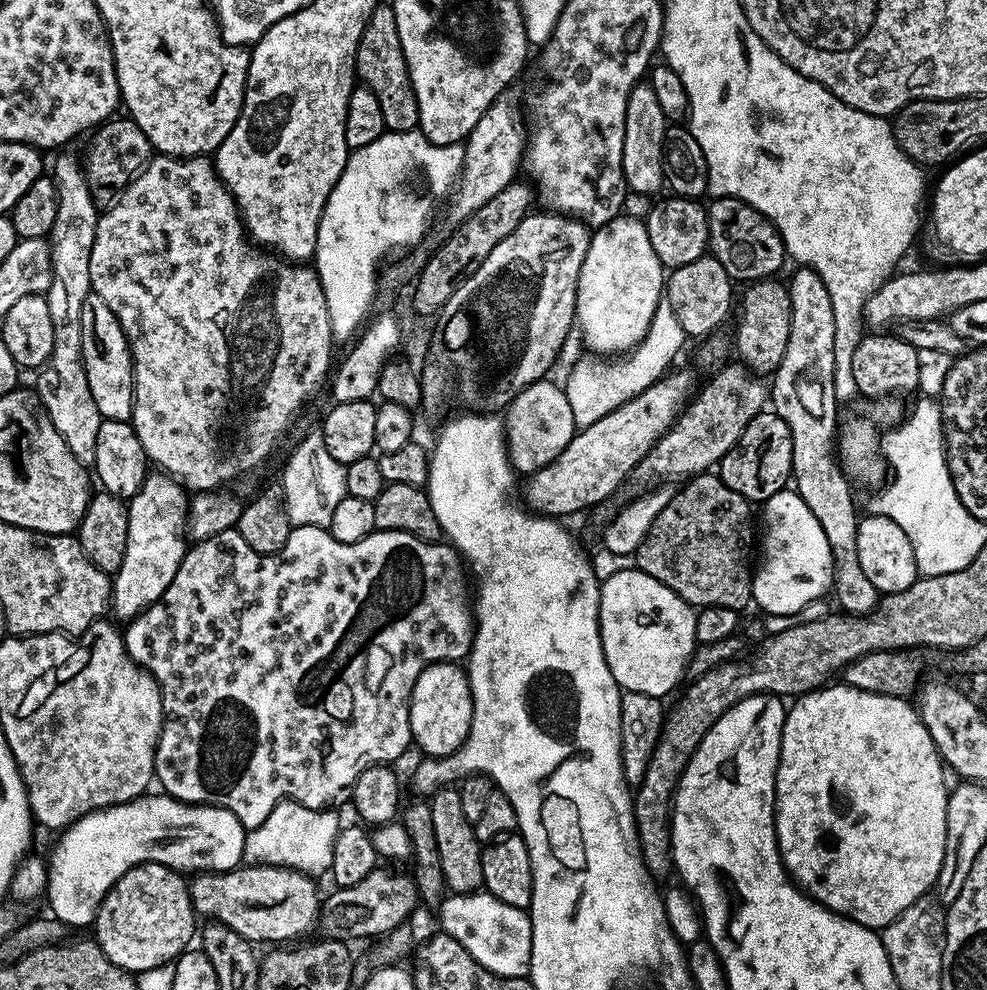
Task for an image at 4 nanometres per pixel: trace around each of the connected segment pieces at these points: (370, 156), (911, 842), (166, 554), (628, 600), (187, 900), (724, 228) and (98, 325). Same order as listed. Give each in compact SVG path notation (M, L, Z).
M418 130L385 131L374 142L353 149L346 166L332 187L323 206L316 228L316 250L314 265L318 283L326 298L326 310L332 323L333 337L348 336L360 324L360 319L372 304L372 295L378 291L378 269L376 263L387 248L412 240L423 230L424 216L420 213L420 174L434 195L440 196L449 191L464 162L464 148L460 144L431 144Z
M843 682L831 684L804 693L793 703L796 704L793 708L791 705L787 709L784 729L780 735L780 766L776 769L776 843L780 846L780 858L787 875L817 904L824 905L864 928L882 930L921 896L927 896L933 891L940 867L944 864L948 837L946 810L950 795L949 789L944 789L946 768L940 759L940 751L920 720L919 711L913 705L911 708L907 699L858 690Z
M170 476L161 477L157 482L147 479L127 501L128 542L124 545L120 566L114 572L120 577L120 599L114 602L117 609L124 609L130 603L144 606L158 600L170 586L184 558L186 512L183 507L180 509L180 503L185 503L186 492Z
M635 566L624 568L621 572L616 572L613 576L608 576L599 585L600 590L600 641L602 642L602 650L604 657L608 663L610 674L620 685L624 692L641 692L642 694L650 694L651 696L667 697L666 694L680 680L680 675L684 672L684 663L688 660L688 655L698 648L696 643L696 614L697 609L693 605L687 604L681 596L676 596L667 588L665 584L659 584L654 578L650 578L650 574L641 572Z
M137 864L116 880L116 885L104 895L94 917L95 943L99 944L111 964L117 964L125 972L139 974L175 961L176 957L189 947L194 909L189 885L186 880L184 884L184 880L185 877L181 873L167 868L165 864Z
M722 196L711 202L713 204L706 208L708 248L711 256L722 262L722 270L726 270L734 282L757 282L773 277L786 261L784 244L780 241L780 233L776 231L775 224L758 209L732 196Z
M89 294L82 306L82 359L86 378L90 382L90 394L98 406L101 417L105 420L128 420L132 415L132 401L134 399L134 377L132 375L132 350L128 346L128 339L124 337L122 326L118 318L102 302L102 298Z

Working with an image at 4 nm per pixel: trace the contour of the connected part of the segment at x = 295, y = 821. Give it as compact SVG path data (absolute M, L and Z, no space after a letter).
M291 802L276 804L266 822L245 835L244 860L252 866L290 868L305 874L331 869L332 847L342 827L342 821L332 811L316 811Z

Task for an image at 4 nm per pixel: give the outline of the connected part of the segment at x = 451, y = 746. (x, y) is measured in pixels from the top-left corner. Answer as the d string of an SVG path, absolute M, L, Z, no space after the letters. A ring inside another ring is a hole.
M441 662L424 668L408 701L408 725L412 727L415 747L420 747L425 757L454 754L471 731L472 714L472 693L465 669L459 663Z

